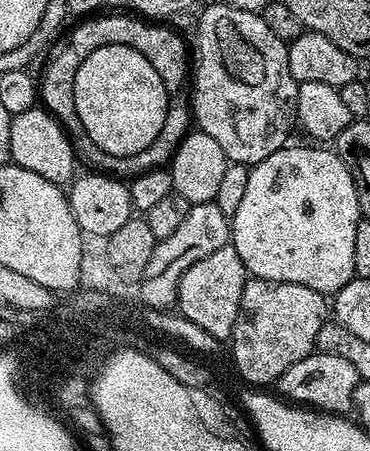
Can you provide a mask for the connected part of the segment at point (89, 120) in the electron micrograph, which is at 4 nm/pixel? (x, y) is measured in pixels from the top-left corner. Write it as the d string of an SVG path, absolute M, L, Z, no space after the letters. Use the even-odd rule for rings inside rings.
M106 44L94 48L94 52L82 60L74 76L74 108L78 108L78 120L82 120L86 136L90 136L90 140L94 140L102 152L110 152L110 156L134 156L149 148L162 131L169 101L170 91L162 84L158 72L154 72L154 64L150 64L142 52L126 48L126 44Z

